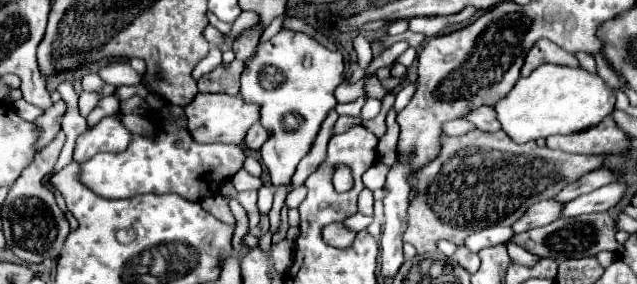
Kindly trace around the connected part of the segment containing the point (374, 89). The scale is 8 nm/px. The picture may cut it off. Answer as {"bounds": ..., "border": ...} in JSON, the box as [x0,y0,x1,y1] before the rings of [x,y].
{"bounds":[364,75,386,99],"border":[[[368,75],[368,77],[364,77],[364,79],[366,79],[366,81],[364,81],[366,97],[374,97],[374,99],[378,99],[378,97],[384,97],[384,95],[386,95],[386,91],[382,89],[382,85],[380,85],[380,81],[378,81],[376,77]]]}

